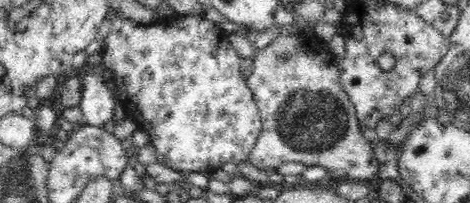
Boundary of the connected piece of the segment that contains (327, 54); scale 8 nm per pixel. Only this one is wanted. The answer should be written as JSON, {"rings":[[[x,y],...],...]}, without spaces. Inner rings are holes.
{"rings":[[[312,33],[304,35],[281,34],[264,49],[256,52],[252,59],[254,69],[247,79],[256,106],[262,118],[262,131],[248,160],[262,171],[278,168],[283,163],[319,165],[329,172],[329,179],[349,177],[363,180],[378,176],[378,159],[373,144],[362,134],[361,121],[356,116],[352,100],[342,88],[337,58],[328,48],[328,42],[319,40]]]}

